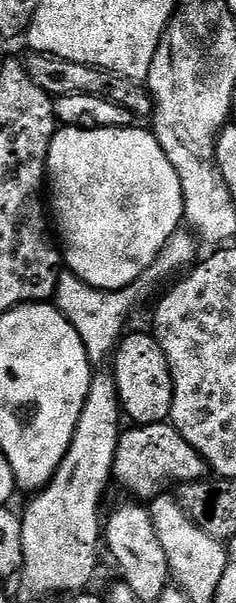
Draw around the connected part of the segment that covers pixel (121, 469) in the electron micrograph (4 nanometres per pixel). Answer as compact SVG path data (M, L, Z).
M141 424L121 431L116 457L112 463L112 475L115 483L120 483L128 492L133 492L135 499L140 502L151 502L165 491L167 484L179 486L192 484L195 480L205 479L210 469L203 458L178 434L171 424Z

